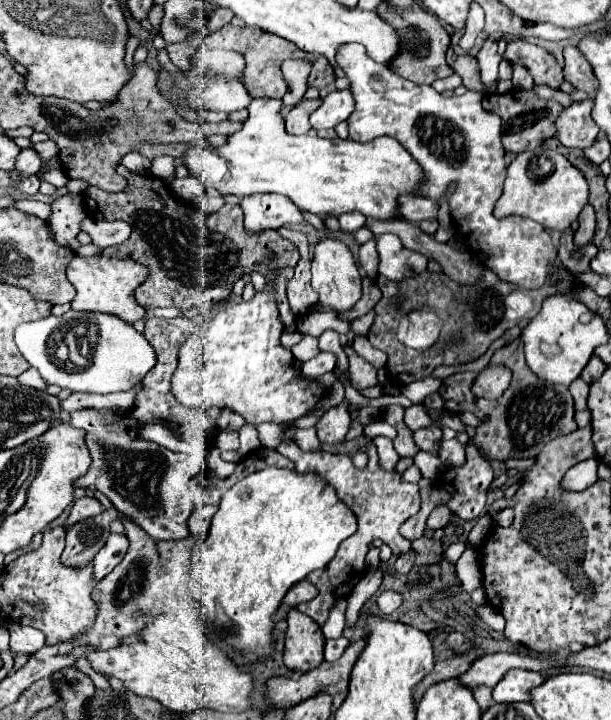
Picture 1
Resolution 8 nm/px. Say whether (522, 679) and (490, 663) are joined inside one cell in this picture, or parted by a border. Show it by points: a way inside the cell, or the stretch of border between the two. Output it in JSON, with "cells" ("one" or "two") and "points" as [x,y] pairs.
{"cells":"two","points":[[492,689],[493,686],[497,684],[497,682],[501,680],[501,678],[509,670],[523,669],[540,672]]}

